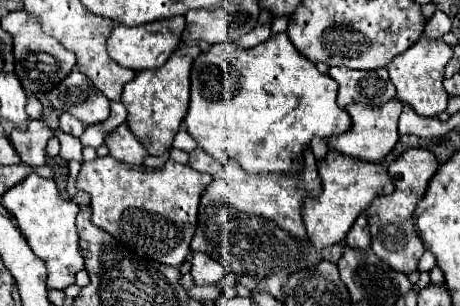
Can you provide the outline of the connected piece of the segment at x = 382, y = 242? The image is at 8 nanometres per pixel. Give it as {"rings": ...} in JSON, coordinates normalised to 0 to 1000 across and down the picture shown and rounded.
{"rings":[[[928,487],[876,493],[846,539],[846,572],[854,578],[854,598],[863,611],[859,631],[820,644],[807,663],[807,676],[798,683],[798,729],[802,729],[802,755],[807,755],[807,814],[833,859],[850,866],[850,879],[867,879],[867,892],[880,892],[880,899],[902,892],[911,873],[911,846],[924,820],[924,801],[902,748],[898,690],[902,690],[907,663],[924,644],[928,605],[933,605],[937,578],[950,565],[950,552],[954,552],[954,526],[937,493],[928,493]]]}

